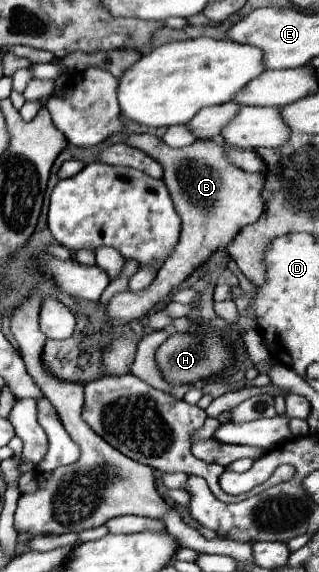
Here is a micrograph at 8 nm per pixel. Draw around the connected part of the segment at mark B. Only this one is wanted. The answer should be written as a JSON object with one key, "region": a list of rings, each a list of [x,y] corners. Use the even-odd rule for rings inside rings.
{"region":[[[143,133],[143,135],[127,135],[125,143],[131,147],[137,147],[145,151],[149,157],[153,157],[163,167],[163,183],[169,189],[169,195],[173,199],[175,211],[181,217],[181,237],[173,251],[173,255],[165,261],[165,265],[159,269],[153,283],[139,291],[139,293],[119,293],[115,295],[107,305],[107,327],[109,335],[115,335],[117,327],[123,327],[131,321],[143,319],[151,309],[163,305],[167,297],[179,289],[179,285],[195,271],[195,267],[201,267],[209,261],[209,257],[225,249],[233,243],[233,239],[239,235],[239,231],[251,223],[255,223],[263,213],[263,197],[261,191],[265,187],[265,175],[263,173],[249,173],[241,167],[233,165],[225,149],[217,145],[215,141],[197,139],[195,143],[173,149],[165,145],[159,137]]]}

